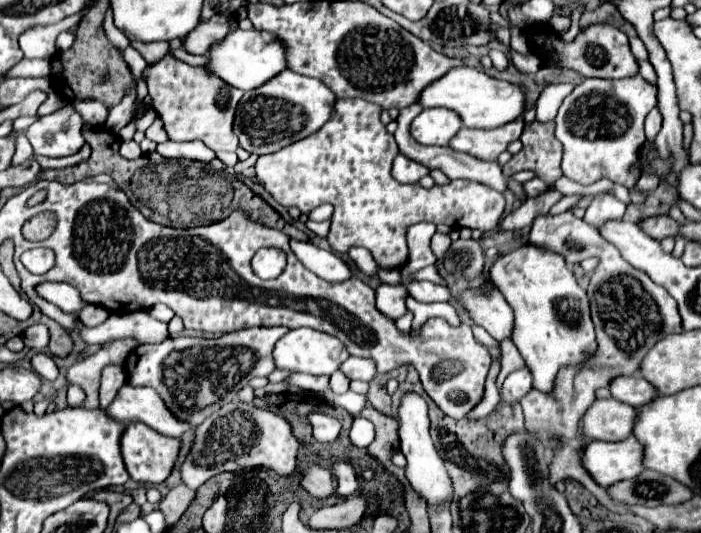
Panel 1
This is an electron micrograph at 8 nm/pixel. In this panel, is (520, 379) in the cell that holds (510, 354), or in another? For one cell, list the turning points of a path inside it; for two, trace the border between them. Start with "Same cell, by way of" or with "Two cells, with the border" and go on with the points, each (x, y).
Two cells, with the border (499, 388), (501, 387), (501, 384), (506, 380), (506, 377), (510, 373), (512, 373), (512, 371), (515, 371), (517, 368), (522, 368), (525, 366)

